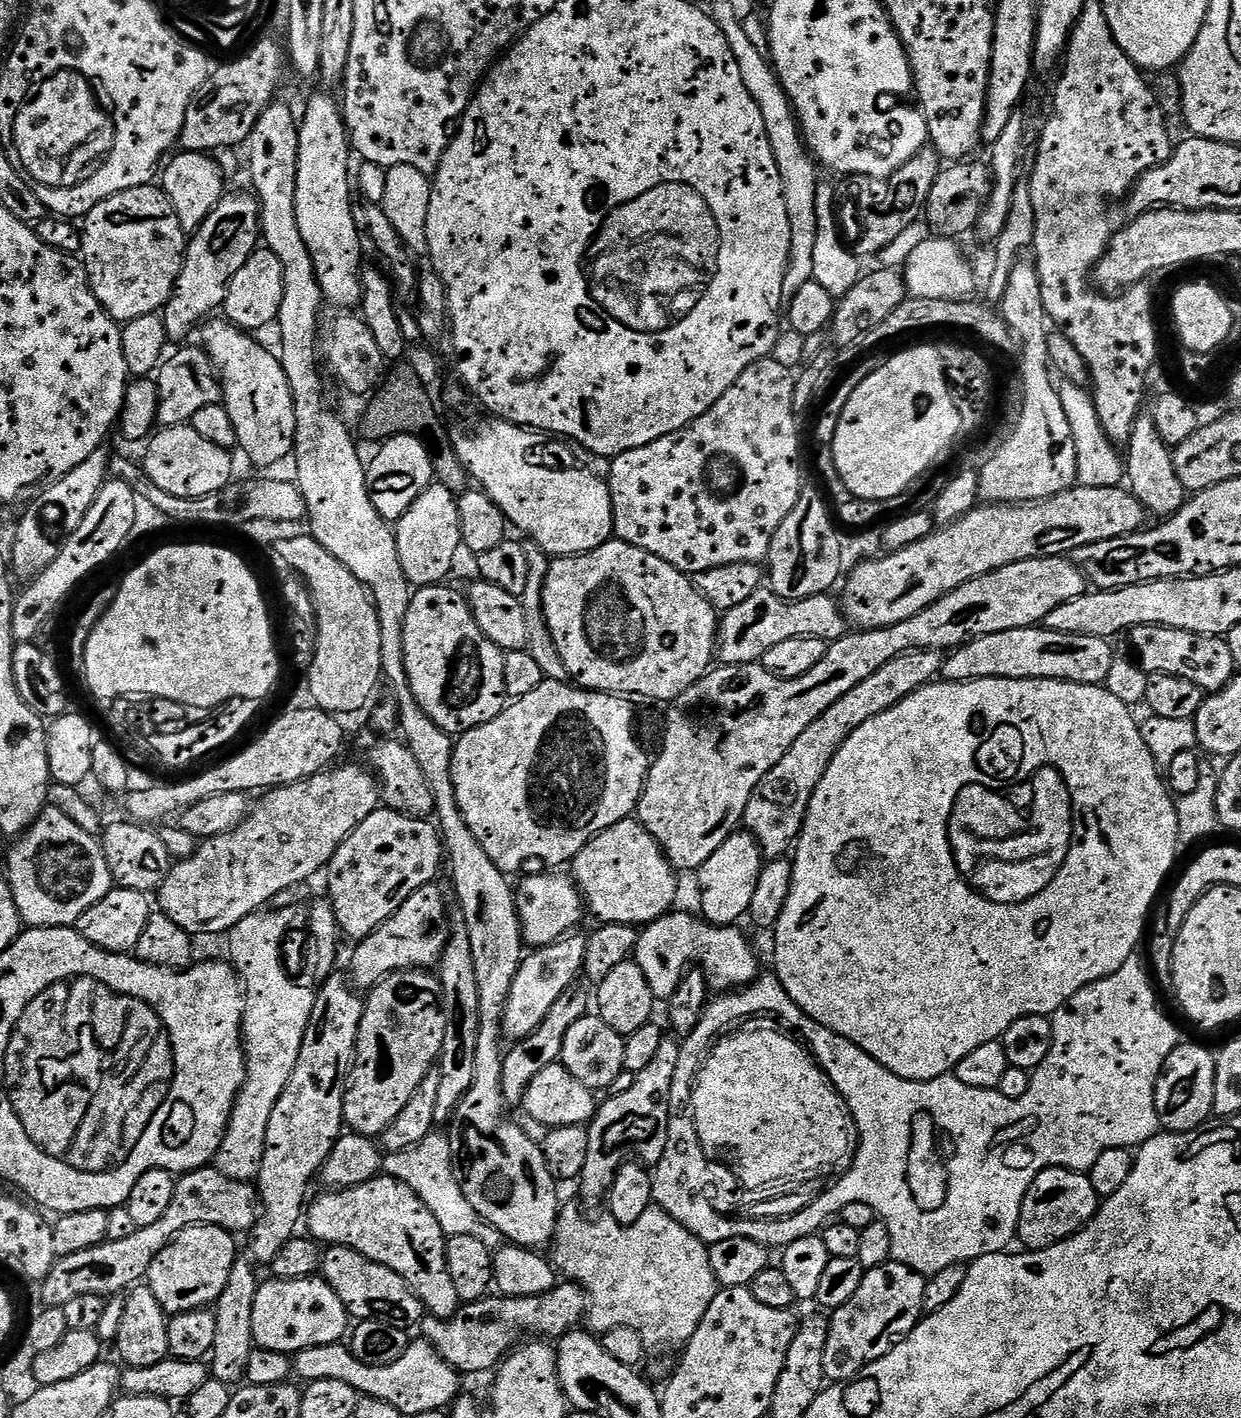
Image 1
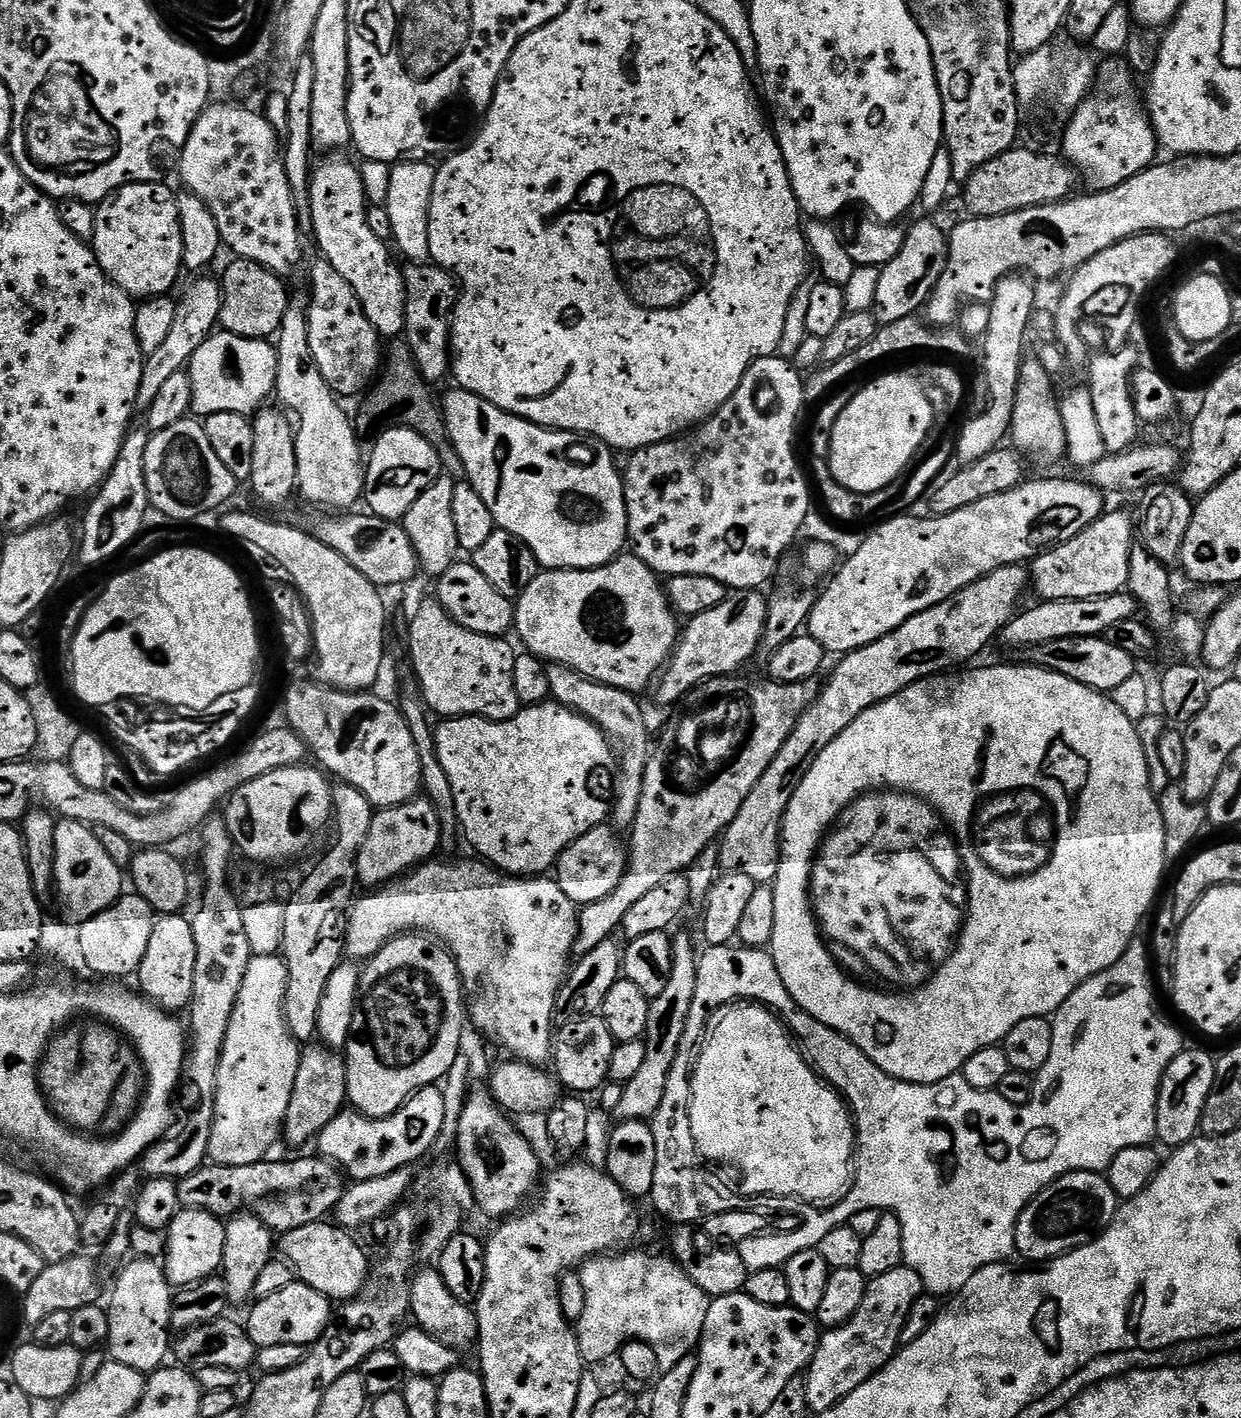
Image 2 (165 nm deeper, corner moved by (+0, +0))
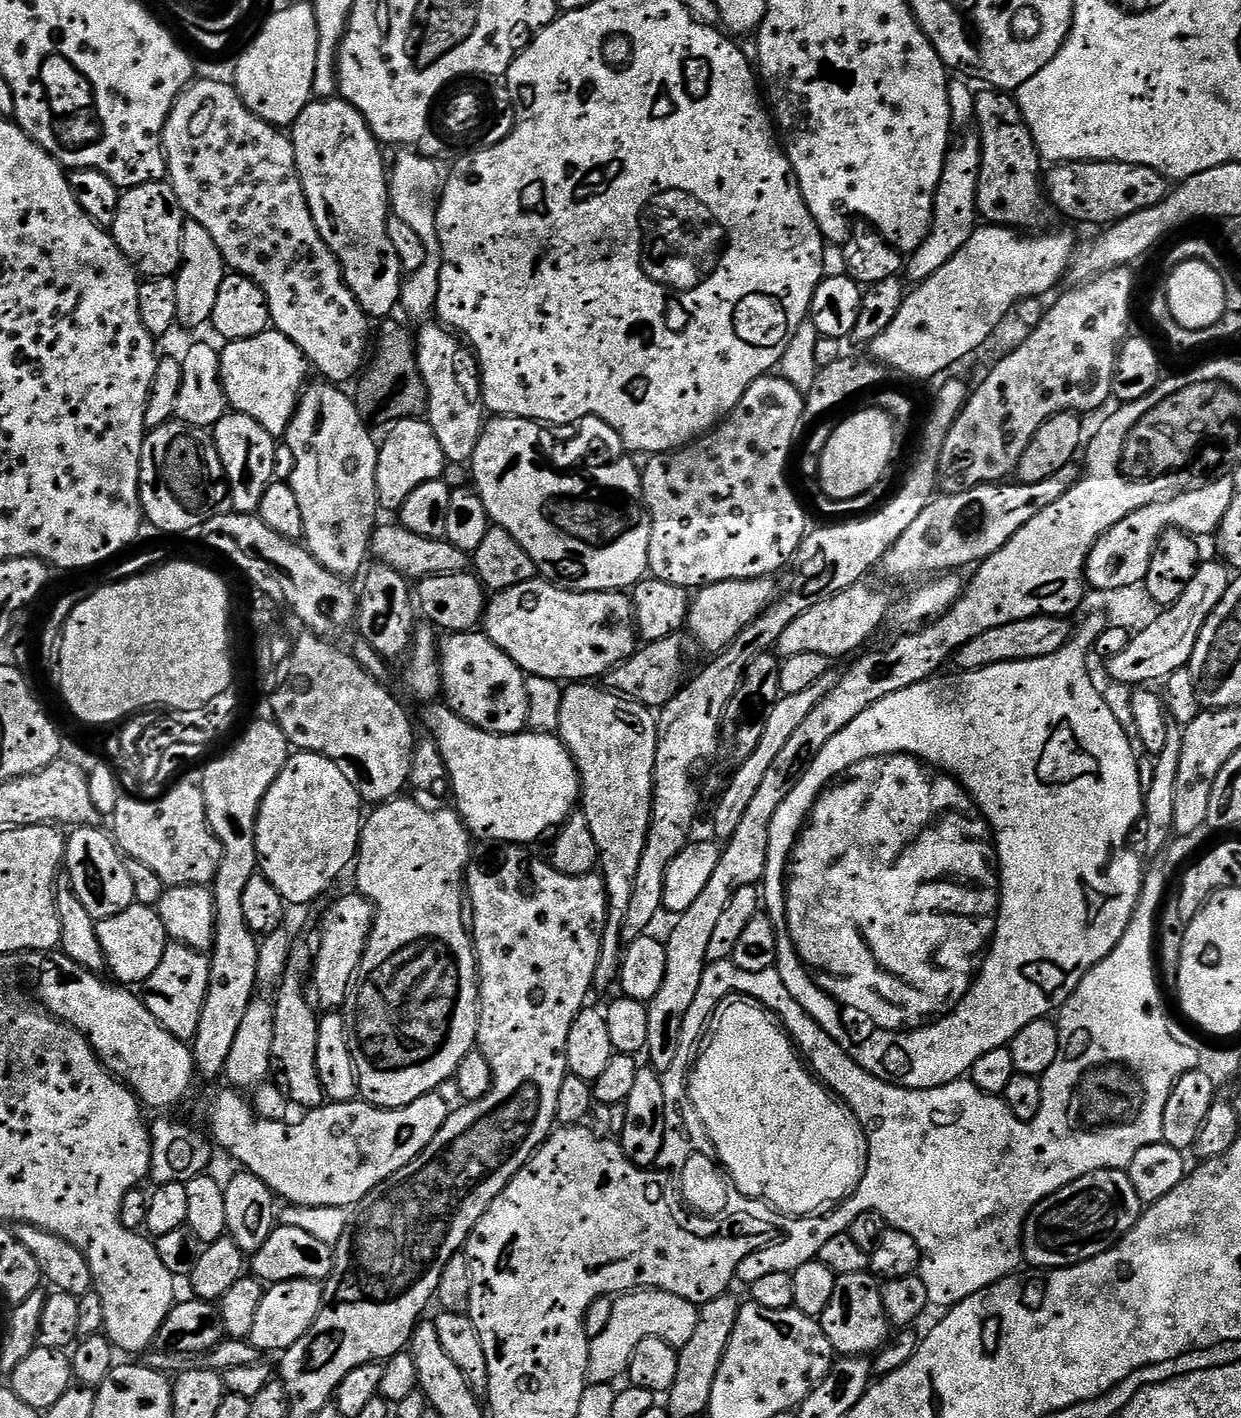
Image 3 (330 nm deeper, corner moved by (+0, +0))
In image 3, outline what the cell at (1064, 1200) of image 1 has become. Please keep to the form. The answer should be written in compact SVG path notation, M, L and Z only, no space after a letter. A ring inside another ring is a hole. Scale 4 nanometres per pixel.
M1107 1168L1086 1174L1070 1186L1047 1196L1042 1202L1032 1207L1028 1221L1024 1224L1024 1239L1022 1241L1022 1256L1028 1260L1033 1269L1047 1270L1049 1268L1069 1268L1075 1264L1086 1262L1106 1250L1114 1248L1117 1242L1128 1233L1138 1222L1142 1205L1138 1193L1134 1190L1134 1182L1130 1182L1127 1171L1119 1168Z

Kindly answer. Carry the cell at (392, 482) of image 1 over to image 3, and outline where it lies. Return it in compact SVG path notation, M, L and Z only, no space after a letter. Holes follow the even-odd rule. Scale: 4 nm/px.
M427 419L398 420L387 429L388 437L379 445L378 470L376 471L376 493L381 509L398 510L426 482L441 479L446 467L442 446L434 438L434 430Z

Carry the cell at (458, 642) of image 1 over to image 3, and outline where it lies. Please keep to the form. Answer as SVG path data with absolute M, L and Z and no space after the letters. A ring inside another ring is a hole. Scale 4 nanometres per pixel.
M480 630L449 632L439 641L438 651L442 696L457 716L499 736L513 736L528 728L526 674L489 636Z

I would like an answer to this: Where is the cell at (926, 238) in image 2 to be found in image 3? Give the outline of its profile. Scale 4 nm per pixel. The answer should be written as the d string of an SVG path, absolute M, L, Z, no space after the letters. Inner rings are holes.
M972 134L972 136L964 136L961 140L953 139L948 146L948 153L944 159L942 166L942 178L938 182L938 190L934 198L934 206L932 207L932 224L929 226L928 237L922 242L922 246L918 246L916 252L911 253L910 259L906 264L906 276L913 285L920 284L926 278L930 278L934 274L938 274L938 270L942 270L942 266L946 266L946 262L950 262L950 258L954 258L954 254L958 254L958 250L962 250L962 246L966 246L966 242L970 238L970 234L976 231L978 227L978 213L976 210L976 191L978 190L978 174L980 173L980 137Z

